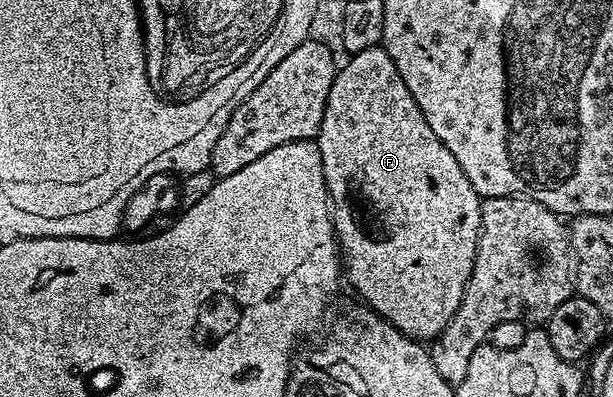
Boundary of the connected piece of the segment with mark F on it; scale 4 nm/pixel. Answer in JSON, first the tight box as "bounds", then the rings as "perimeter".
{"bounds":[315,47,482,342],"perimeter":[[[384,47],[368,48],[362,52],[354,52],[347,63],[338,67],[337,77],[333,79],[331,94],[327,94],[327,110],[323,114],[321,129],[317,131],[315,143],[319,146],[319,154],[323,158],[323,178],[327,182],[329,202],[333,214],[333,233],[337,235],[337,247],[343,276],[349,284],[362,296],[364,303],[391,327],[399,329],[404,336],[410,336],[418,342],[432,341],[455,318],[455,310],[463,302],[463,290],[471,278],[473,259],[477,253],[477,239],[481,233],[482,197],[477,195],[475,186],[467,182],[467,174],[463,174],[463,166],[455,162],[455,154],[435,138],[435,130],[427,126],[427,118],[423,118],[423,110],[411,98],[411,90],[407,90],[407,82],[399,78],[395,70],[395,62]]]}

